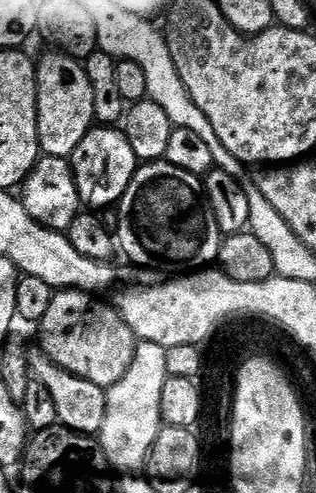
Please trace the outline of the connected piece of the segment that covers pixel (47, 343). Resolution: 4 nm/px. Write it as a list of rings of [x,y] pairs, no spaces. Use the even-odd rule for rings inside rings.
[[[59,290],[50,300],[40,322],[40,346],[50,362],[60,369],[107,389],[121,378],[124,370],[123,328],[118,328],[110,320],[109,313],[94,299],[97,298],[93,294],[84,291]]]

